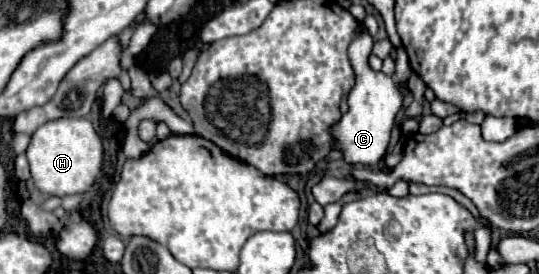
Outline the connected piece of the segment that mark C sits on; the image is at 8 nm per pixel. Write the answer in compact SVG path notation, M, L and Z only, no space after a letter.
M361 34L349 46L349 60L355 68L357 82L349 94L349 112L343 114L339 124L335 124L331 130L331 134L335 138L335 146L345 152L345 160L349 164L373 166L383 158L383 154L387 152L387 144L389 144L389 136L391 136L391 130L395 124L395 116L403 104L403 94L399 92L399 84L401 84L401 80L407 80L407 76L411 72L405 50L399 50L399 56L395 62L397 64L395 76L387 76L383 72L371 70L367 64L371 48L373 48L373 38L369 34Z

